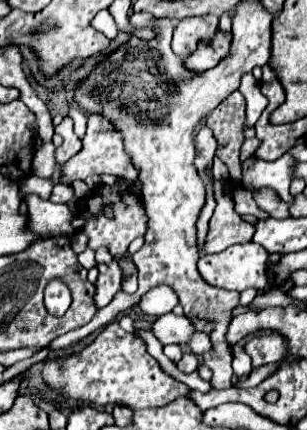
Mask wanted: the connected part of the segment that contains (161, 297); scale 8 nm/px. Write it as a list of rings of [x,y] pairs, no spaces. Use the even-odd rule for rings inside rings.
[[[156,285],[148,289],[140,299],[140,309],[152,317],[170,313],[178,305],[178,295],[168,285]]]

